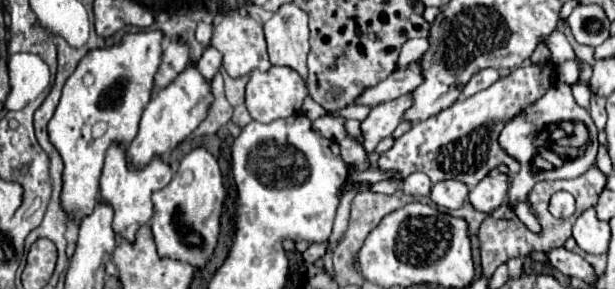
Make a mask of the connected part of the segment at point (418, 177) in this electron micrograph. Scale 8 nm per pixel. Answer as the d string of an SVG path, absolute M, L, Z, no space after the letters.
M411 173L411 175L403 181L401 191L407 193L407 195L429 195L429 191L431 191L431 181L429 181L427 175Z

